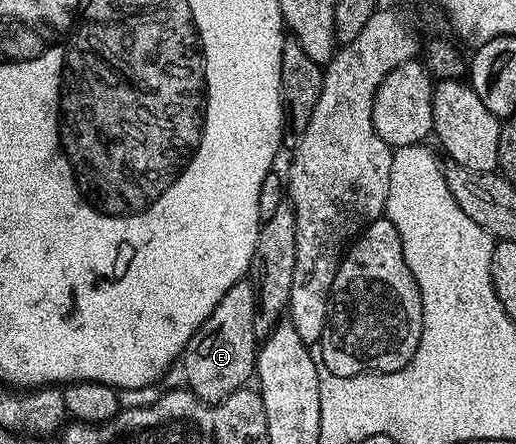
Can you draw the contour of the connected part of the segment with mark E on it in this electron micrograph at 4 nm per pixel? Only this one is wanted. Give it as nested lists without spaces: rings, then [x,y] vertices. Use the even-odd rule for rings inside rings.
[[[244,280],[233,284],[233,288],[229,288],[229,292],[221,296],[217,308],[209,312],[181,355],[187,377],[186,389],[192,390],[202,402],[225,400],[233,392],[244,389],[250,383],[247,381],[252,381],[257,353],[257,290],[249,283],[250,281]]]

